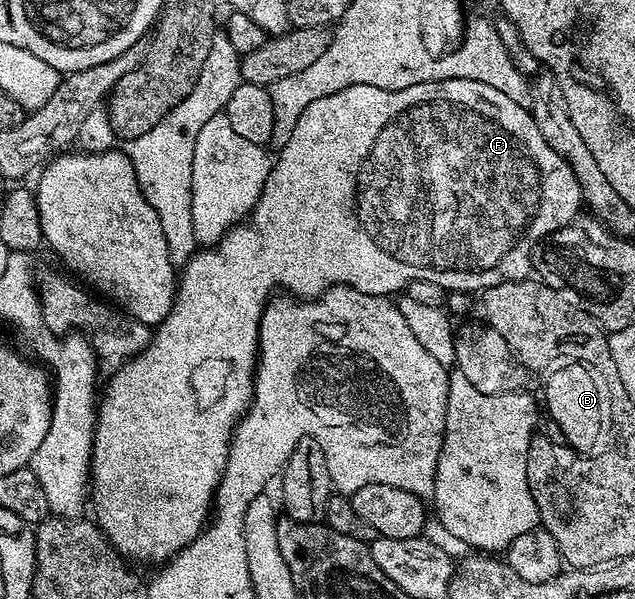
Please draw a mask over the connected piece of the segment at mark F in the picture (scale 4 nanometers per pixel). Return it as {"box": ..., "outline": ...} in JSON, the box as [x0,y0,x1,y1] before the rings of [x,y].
{"box":[89,78,583,566],"outline":[[[468,78],[429,80],[395,92],[384,90],[380,86],[348,86],[348,90],[340,90],[340,94],[328,94],[328,98],[316,98],[316,102],[312,102],[312,106],[308,106],[308,110],[304,110],[304,114],[300,114],[300,122],[296,122],[296,130],[292,130],[292,138],[288,138],[288,142],[283,148],[277,149],[276,159],[270,166],[268,182],[256,202],[256,206],[250,211],[248,219],[243,223],[235,224],[217,244],[203,247],[195,252],[192,259],[186,263],[185,268],[181,269],[180,275],[177,277],[174,308],[168,314],[168,318],[164,318],[162,323],[153,329],[150,345],[139,356],[134,356],[124,367],[119,368],[117,372],[109,377],[110,385],[107,388],[105,385],[104,395],[96,408],[94,452],[90,455],[89,468],[89,475],[92,477],[92,508],[94,504],[95,510],[98,511],[98,517],[96,517],[98,527],[110,539],[110,544],[127,561],[135,562],[134,560],[139,560],[142,564],[154,564],[153,566],[165,564],[171,556],[174,556],[181,548],[186,547],[187,544],[191,544],[196,539],[211,515],[214,493],[217,492],[219,484],[222,483],[222,471],[226,468],[226,459],[230,453],[230,439],[236,434],[238,423],[247,415],[250,401],[254,398],[254,374],[258,366],[258,324],[262,320],[262,312],[266,308],[267,300],[275,295],[276,290],[281,290],[283,293],[295,298],[317,298],[323,292],[327,292],[329,288],[334,287],[335,284],[347,284],[364,294],[389,297],[394,294],[390,292],[401,293],[412,282],[423,280],[424,282],[436,282],[436,286],[450,292],[478,294],[497,284],[527,279],[531,275],[532,265],[536,260],[536,249],[541,245],[542,241],[556,230],[560,230],[574,220],[579,219],[581,212],[578,211],[583,211],[583,208],[582,191],[572,174],[572,166],[556,150],[552,150],[552,146],[548,146],[548,142],[544,142],[544,134],[540,134],[540,126],[536,126],[534,117],[530,115],[530,109],[524,106],[516,106],[516,102],[512,102],[512,98],[508,98],[508,94],[494,89],[493,86],[484,86],[484,82],[476,82]]]}

